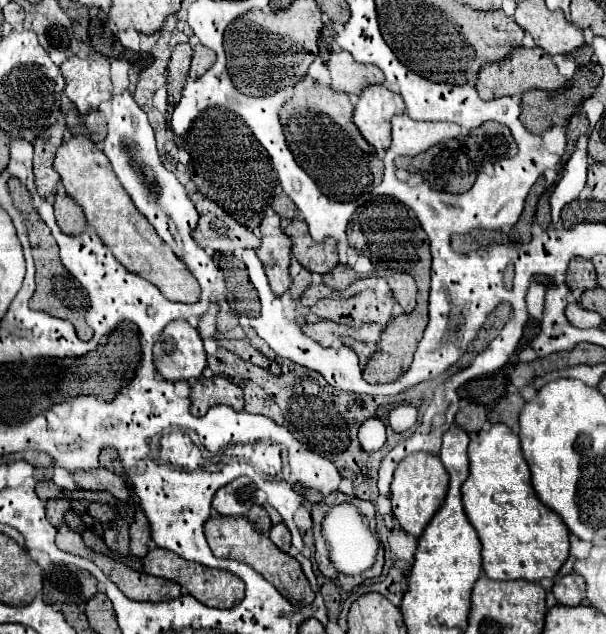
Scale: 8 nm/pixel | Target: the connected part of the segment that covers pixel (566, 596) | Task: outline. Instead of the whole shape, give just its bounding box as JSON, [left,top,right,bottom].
[552,573,586,607]

